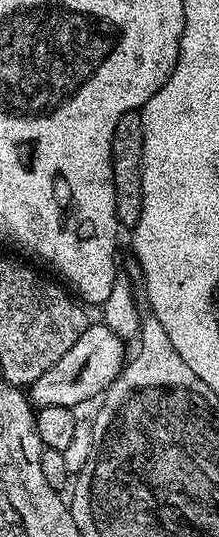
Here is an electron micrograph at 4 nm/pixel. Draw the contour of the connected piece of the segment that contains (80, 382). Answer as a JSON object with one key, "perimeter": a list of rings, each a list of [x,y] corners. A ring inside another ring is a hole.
{"perimeter":[[[101,322],[91,323],[76,338],[75,344],[68,349],[68,354],[56,362],[34,384],[29,385],[28,395],[35,405],[60,404],[66,408],[77,409],[78,404],[86,404],[89,400],[97,401],[112,386],[128,359],[127,345],[112,330],[108,330]]]}

